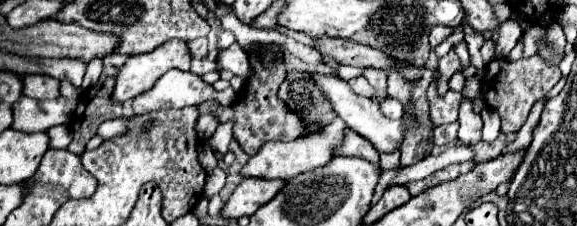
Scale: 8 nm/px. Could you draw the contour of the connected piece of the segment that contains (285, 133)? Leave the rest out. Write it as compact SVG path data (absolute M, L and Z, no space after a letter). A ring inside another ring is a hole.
M270 44L270 46L262 48L262 52L250 54L250 66L252 66L252 74L246 80L244 90L240 94L236 94L236 98L234 98L234 102L230 106L218 106L216 102L204 102L202 106L198 106L200 114L214 114L220 124L224 124L224 122L230 120L234 124L234 128L232 128L234 130L234 140L240 144L240 148L248 156L254 156L254 152L258 152L258 148L264 142L270 142L270 140L288 142L288 140L310 136L310 134L322 130L318 124L310 124L310 122L302 120L298 114L294 114L278 98L278 86L282 84L282 80L286 76L284 50L282 50L280 44ZM266 52L274 52L274 56L276 56L274 66L264 66L262 60L264 60L264 54Z

